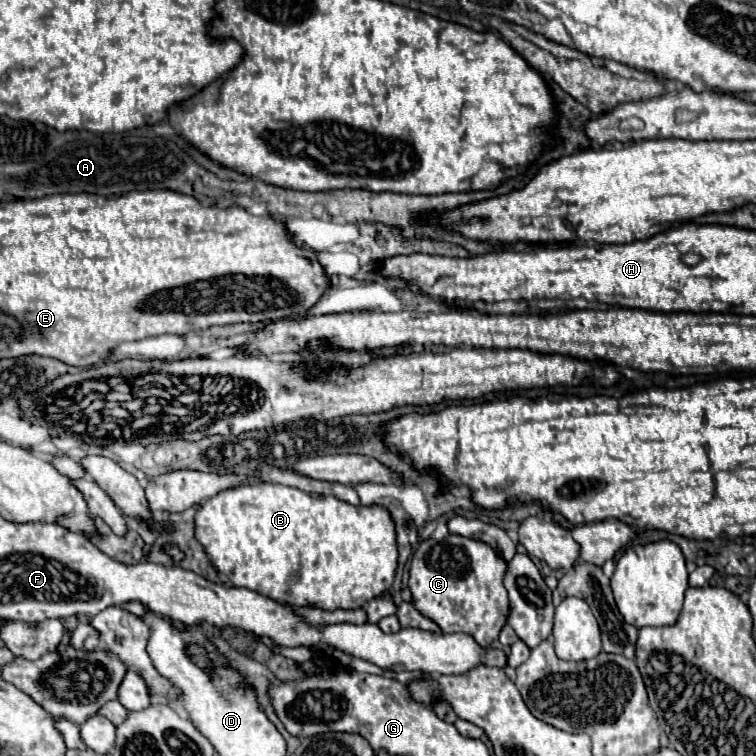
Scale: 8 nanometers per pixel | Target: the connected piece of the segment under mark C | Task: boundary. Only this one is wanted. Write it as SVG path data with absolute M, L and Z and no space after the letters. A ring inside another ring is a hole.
M450 534L442 542L436 542L432 538L424 540L418 550L414 552L412 566L410 566L410 580L408 586L412 590L412 604L420 614L430 618L440 626L444 634L470 634L482 648L492 646L498 640L500 628L506 624L510 614L510 602L508 592L504 588L504 576L506 576L508 564L502 560L488 544Z

